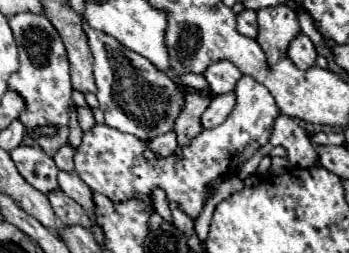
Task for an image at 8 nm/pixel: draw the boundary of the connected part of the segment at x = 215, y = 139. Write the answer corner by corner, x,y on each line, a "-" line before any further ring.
242,77
234,89
234,95
236,107
222,125
204,129
192,139
190,145
182,147
180,153
172,153
168,157
158,157
154,151
150,151
148,141
116,131
108,125
94,125
84,133
74,155
74,173
94,193
106,195
112,203
122,203
132,197
140,201
144,201
144,197
152,199
154,189
164,189
168,201
178,203
178,209
196,221
208,199
206,195
210,195
208,185
212,185
216,191
228,173
238,171
242,163
246,163
260,149
260,145
268,143
272,125
280,115
270,91
252,77

